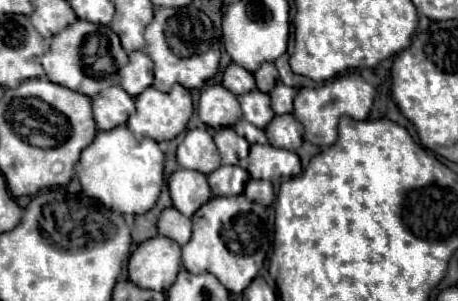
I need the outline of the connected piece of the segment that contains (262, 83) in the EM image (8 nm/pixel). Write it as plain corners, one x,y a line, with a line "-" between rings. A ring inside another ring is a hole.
263,63
263,65
253,73
253,77
255,77
255,81
257,81
257,89
263,91
263,93
269,93
269,91
275,87
275,83
277,83
279,73
277,73
277,69
275,69
273,63

